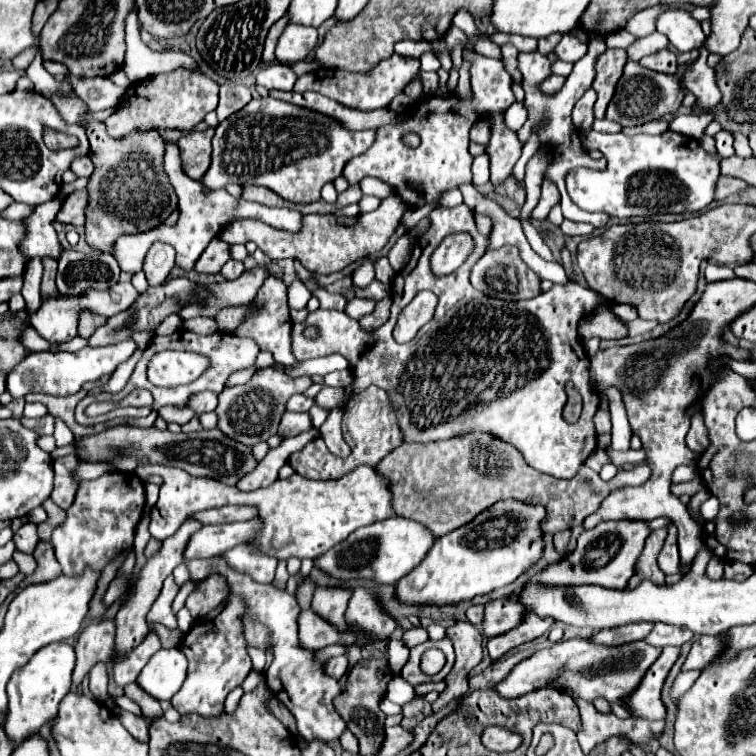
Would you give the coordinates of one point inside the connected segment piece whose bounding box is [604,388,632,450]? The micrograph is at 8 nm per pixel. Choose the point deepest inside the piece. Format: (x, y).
(621, 432)

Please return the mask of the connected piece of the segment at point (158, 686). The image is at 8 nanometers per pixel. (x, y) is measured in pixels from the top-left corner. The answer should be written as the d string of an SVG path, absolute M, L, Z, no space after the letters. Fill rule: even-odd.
M178 648L158 650L136 678L136 684L156 700L170 700L186 678L186 656Z

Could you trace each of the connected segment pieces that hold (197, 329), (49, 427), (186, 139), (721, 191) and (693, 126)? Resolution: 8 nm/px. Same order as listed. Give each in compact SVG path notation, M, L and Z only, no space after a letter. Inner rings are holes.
M190 318L188 330L198 334L198 336L208 336L208 334L216 334L218 332L218 324L212 318Z
M42 416L42 418L34 418L34 420L22 418L22 424L26 424L32 430L36 430L40 436L54 434L54 418L52 416Z
M202 130L202 132L188 132L178 140L180 148L180 160L182 160L182 170L190 174L192 180L200 180L202 174L210 166L210 140L214 136L214 130Z
M720 176L716 182L716 190L714 190L714 200L722 202L724 198L728 198L730 194L742 190L742 186L746 186L742 180L738 178L730 178L730 176Z
M704 112L704 114L690 114L690 116L676 116L672 122L670 122L670 130L674 132L680 132L680 134L686 134L686 136L692 136L692 138L700 138L704 128L712 122L712 114Z

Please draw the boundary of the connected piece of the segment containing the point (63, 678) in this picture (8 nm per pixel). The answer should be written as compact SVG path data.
M58 642L58 644L50 644L38 650L38 654L34 654L26 666L18 668L12 674L8 682L8 698L10 698L8 710L10 712L6 716L4 730L6 730L8 740L14 742L14 748L18 748L32 734L36 734L42 724L56 718L58 704L70 690L70 682L72 682L70 676L74 670L74 660L76 660L74 648L66 642Z

